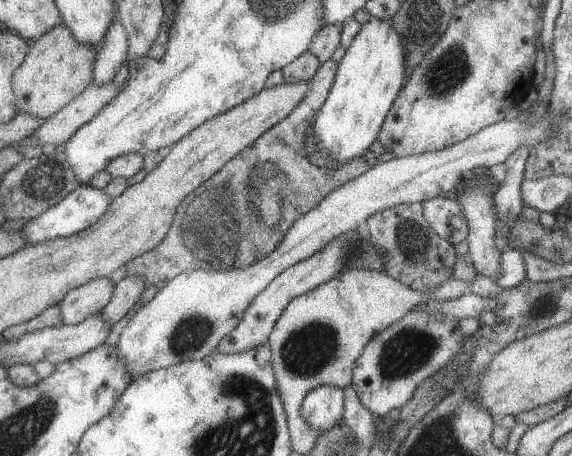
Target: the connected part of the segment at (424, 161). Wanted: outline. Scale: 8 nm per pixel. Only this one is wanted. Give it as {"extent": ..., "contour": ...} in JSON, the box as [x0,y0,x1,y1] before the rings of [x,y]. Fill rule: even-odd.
{"extent":[116,109,549,379],"contour":[[[549,109],[539,119],[534,122],[529,118],[524,122],[517,120],[500,120],[492,125],[480,129],[472,136],[466,137],[454,145],[442,148],[442,151],[436,153],[421,153],[402,156],[401,158],[392,158],[387,162],[379,161],[377,164],[368,168],[357,178],[348,180],[336,189],[333,189],[317,206],[314,206],[309,212],[292,222],[292,225],[283,235],[280,243],[266,256],[258,258],[247,268],[232,268],[231,270],[190,270],[182,272],[173,277],[164,287],[161,287],[146,303],[139,307],[132,318],[123,327],[119,334],[119,340],[116,344],[118,353],[124,358],[127,368],[131,373],[131,379],[146,373],[150,370],[167,368],[183,361],[199,360],[206,357],[218,342],[227,336],[240,321],[241,315],[247,308],[247,304],[252,298],[262,291],[269,281],[272,281],[276,274],[284,271],[288,266],[310,257],[319,249],[322,249],[328,241],[335,237],[356,231],[357,227],[377,211],[389,208],[398,204],[421,204],[429,200],[430,197],[438,197],[446,191],[452,191],[456,187],[456,181],[460,175],[468,169],[474,167],[490,167],[496,163],[505,163],[506,158],[520,146],[532,147],[538,143],[549,130]]]}

